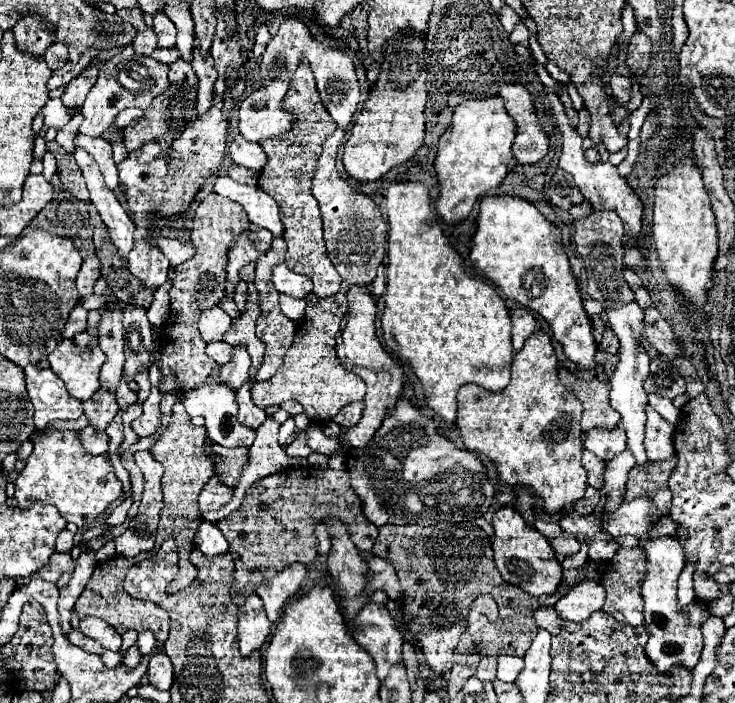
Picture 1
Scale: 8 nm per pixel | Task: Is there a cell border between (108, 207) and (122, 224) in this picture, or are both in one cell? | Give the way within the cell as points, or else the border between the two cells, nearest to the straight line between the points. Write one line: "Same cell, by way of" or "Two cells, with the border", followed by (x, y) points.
Same cell, by way of (115, 217)

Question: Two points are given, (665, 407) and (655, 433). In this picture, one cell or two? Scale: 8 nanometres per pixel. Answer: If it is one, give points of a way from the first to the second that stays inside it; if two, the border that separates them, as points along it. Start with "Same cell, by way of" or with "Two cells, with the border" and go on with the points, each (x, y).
Two cells, with the border (648, 406), (652, 407), (654, 411), (657, 411), (670, 425), (675, 426)

